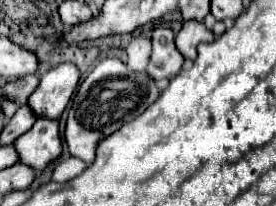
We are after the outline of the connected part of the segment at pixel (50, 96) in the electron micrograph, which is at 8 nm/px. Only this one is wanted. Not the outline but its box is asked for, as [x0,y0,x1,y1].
[29,63,79,119]

